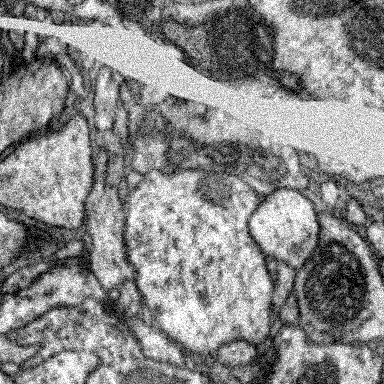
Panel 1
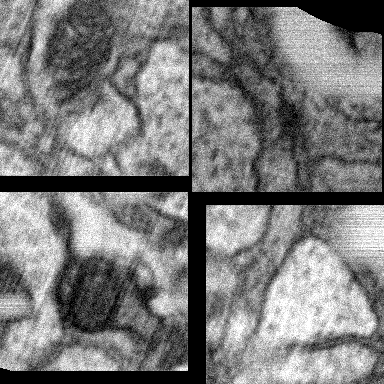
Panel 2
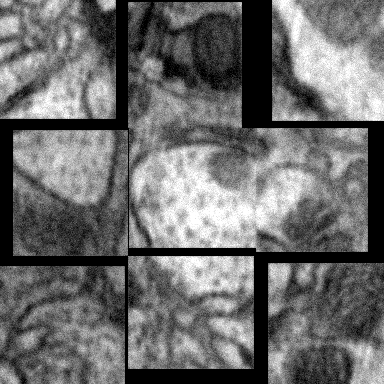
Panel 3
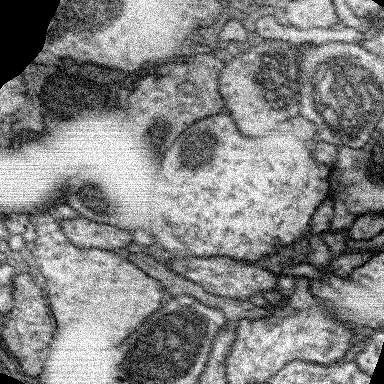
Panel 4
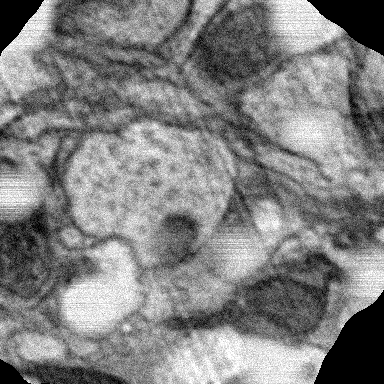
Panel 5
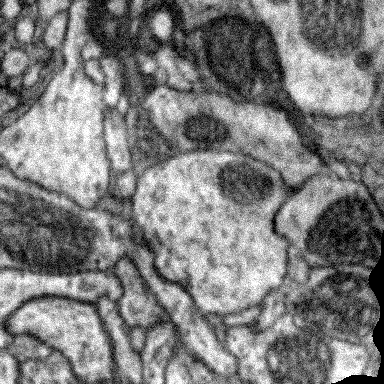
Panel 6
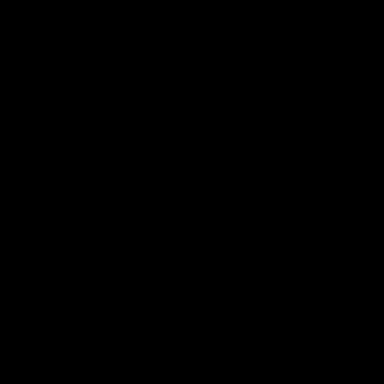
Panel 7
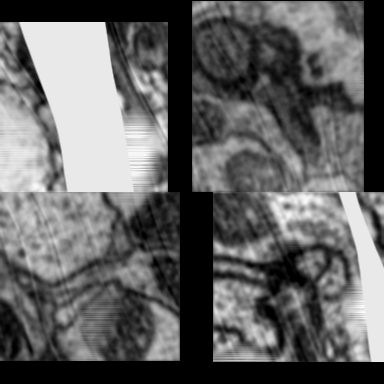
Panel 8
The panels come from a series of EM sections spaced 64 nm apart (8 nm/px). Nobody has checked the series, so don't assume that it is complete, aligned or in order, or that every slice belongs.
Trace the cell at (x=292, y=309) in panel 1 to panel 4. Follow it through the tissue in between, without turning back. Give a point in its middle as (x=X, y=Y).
(x=325, y=152)

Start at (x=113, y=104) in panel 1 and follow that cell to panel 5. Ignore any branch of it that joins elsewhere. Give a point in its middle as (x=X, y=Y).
(x=301, y=170)

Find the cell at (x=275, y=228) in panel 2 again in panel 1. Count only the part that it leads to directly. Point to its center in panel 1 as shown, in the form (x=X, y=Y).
(x=106, y=217)

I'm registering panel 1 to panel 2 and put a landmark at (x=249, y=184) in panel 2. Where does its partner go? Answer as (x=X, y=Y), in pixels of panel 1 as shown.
(x=137, y=250)

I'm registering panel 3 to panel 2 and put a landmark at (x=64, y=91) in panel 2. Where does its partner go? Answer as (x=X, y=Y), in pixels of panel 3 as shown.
(x=323, y=217)

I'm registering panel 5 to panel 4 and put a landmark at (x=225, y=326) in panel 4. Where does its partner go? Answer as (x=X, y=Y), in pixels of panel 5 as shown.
(x=183, y=54)

